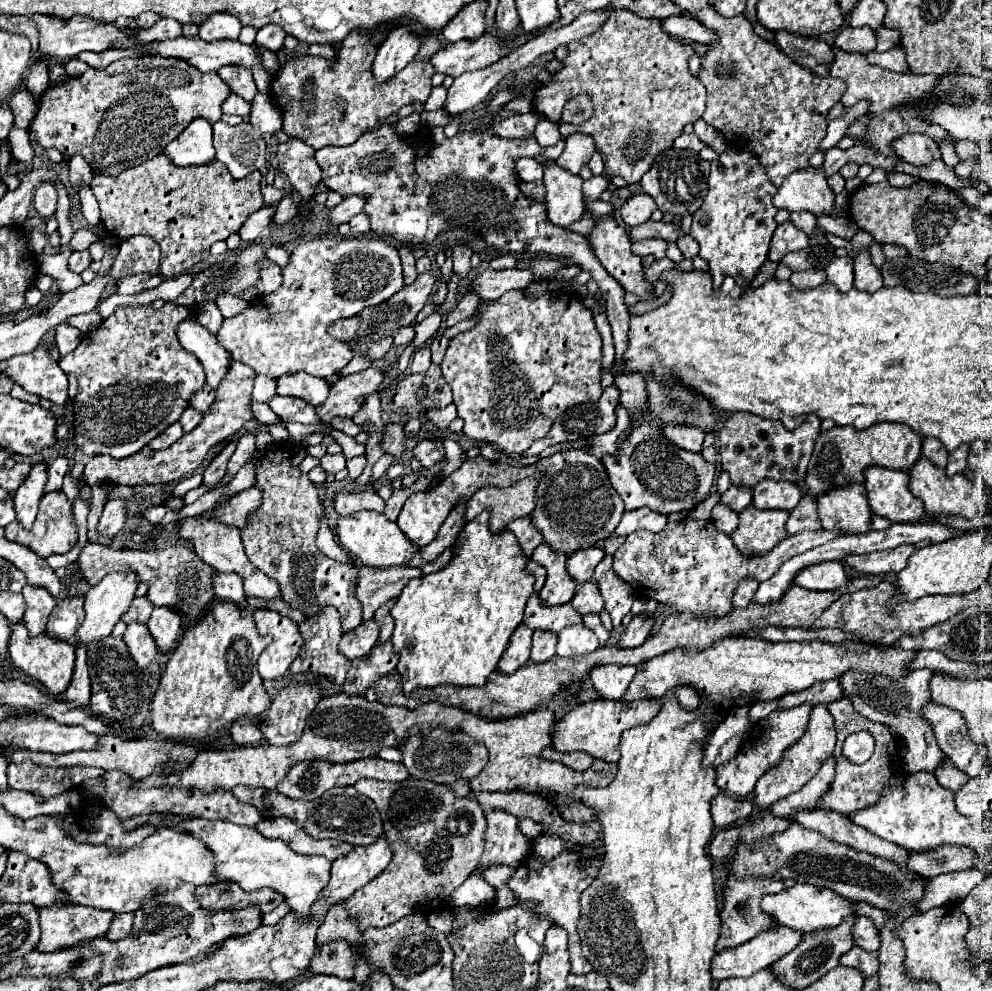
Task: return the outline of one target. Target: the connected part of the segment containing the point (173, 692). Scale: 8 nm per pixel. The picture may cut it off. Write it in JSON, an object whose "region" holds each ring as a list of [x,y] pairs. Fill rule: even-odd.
{"region":[[[216,602],[212,610],[194,626],[190,626],[174,652],[170,652],[170,660],[162,672],[160,686],[156,690],[152,702],[152,726],[160,736],[168,736],[180,742],[198,742],[210,740],[212,736],[220,736],[228,732],[230,724],[248,714],[262,714],[270,706],[270,696],[262,684],[262,678],[256,668],[256,660],[260,652],[272,642],[270,636],[262,636],[256,630],[252,612],[234,602]]]}

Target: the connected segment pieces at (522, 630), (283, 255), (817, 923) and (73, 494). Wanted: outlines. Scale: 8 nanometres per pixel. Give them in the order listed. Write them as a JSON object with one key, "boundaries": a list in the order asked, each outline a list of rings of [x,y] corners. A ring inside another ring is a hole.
{"boundaries":[[[[520,624],[520,628],[514,630],[510,636],[510,644],[502,654],[502,660],[498,662],[498,670],[506,674],[516,672],[530,658],[530,640],[532,630],[526,624]]],[[[279,243],[272,245],[266,251],[266,256],[276,262],[281,269],[286,267],[290,259],[290,254]]],[[[796,882],[792,888],[784,888],[778,894],[766,894],[760,902],[760,910],[768,916],[772,916],[774,922],[800,930],[804,934],[814,932],[818,928],[828,928],[834,924],[840,924],[846,916],[854,914],[850,902],[842,896],[838,896],[836,892],[822,888],[822,886],[812,886],[812,884],[804,884],[804,882]]],[[[68,473],[63,480],[62,491],[70,501],[74,501],[81,489],[86,485],[84,476],[82,475],[78,480],[72,478],[71,474]]]]}

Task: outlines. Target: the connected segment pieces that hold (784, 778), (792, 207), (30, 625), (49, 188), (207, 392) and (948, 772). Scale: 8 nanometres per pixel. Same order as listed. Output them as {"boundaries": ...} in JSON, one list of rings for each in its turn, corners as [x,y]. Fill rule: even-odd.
{"boundaries":[[[[816,704],[810,712],[810,722],[808,728],[804,732],[804,736],[798,740],[798,744],[786,748],[786,756],[782,756],[782,762],[776,764],[774,768],[770,768],[770,772],[766,772],[766,776],[762,776],[756,784],[754,790],[754,804],[758,810],[766,810],[770,808],[776,800],[786,798],[794,792],[798,792],[810,778],[816,776],[816,772],[820,770],[820,766],[832,756],[836,744],[836,732],[834,732],[834,720],[830,716],[830,712],[826,710],[826,704]]],[[[808,168],[792,172],[792,176],[784,180],[774,196],[774,204],[788,212],[806,210],[814,216],[828,216],[834,208],[834,192],[826,184],[822,168]]],[[[26,584],[24,600],[26,600],[26,612],[24,612],[26,628],[30,630],[32,636],[38,636],[46,630],[46,620],[56,606],[56,598],[50,596],[46,588]]],[[[44,182],[36,188],[32,206],[38,212],[38,216],[48,220],[56,212],[56,202],[58,202],[58,192],[56,192],[56,186],[52,182]]],[[[204,384],[204,386],[202,386],[202,388],[188,400],[188,404],[190,404],[192,408],[200,410],[200,412],[206,412],[206,410],[212,406],[214,398],[216,398],[216,390],[210,388],[208,384]]],[[[948,760],[946,764],[940,764],[934,774],[938,776],[938,782],[940,782],[944,788],[950,788],[950,790],[954,790],[954,792],[956,792],[958,788],[962,788],[962,784],[968,780],[968,776],[966,776],[962,770],[954,768],[954,764],[952,764],[950,760]]]]}

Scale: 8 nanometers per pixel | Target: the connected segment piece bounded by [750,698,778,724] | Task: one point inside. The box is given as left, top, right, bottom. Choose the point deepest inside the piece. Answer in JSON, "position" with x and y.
{"position":[760,710]}

